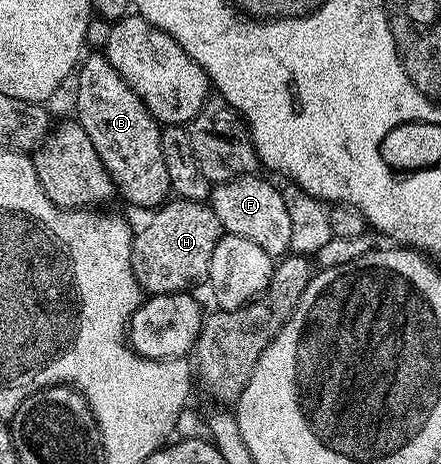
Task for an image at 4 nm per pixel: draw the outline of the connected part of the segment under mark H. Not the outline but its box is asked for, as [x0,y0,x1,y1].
[130,197,224,295]

